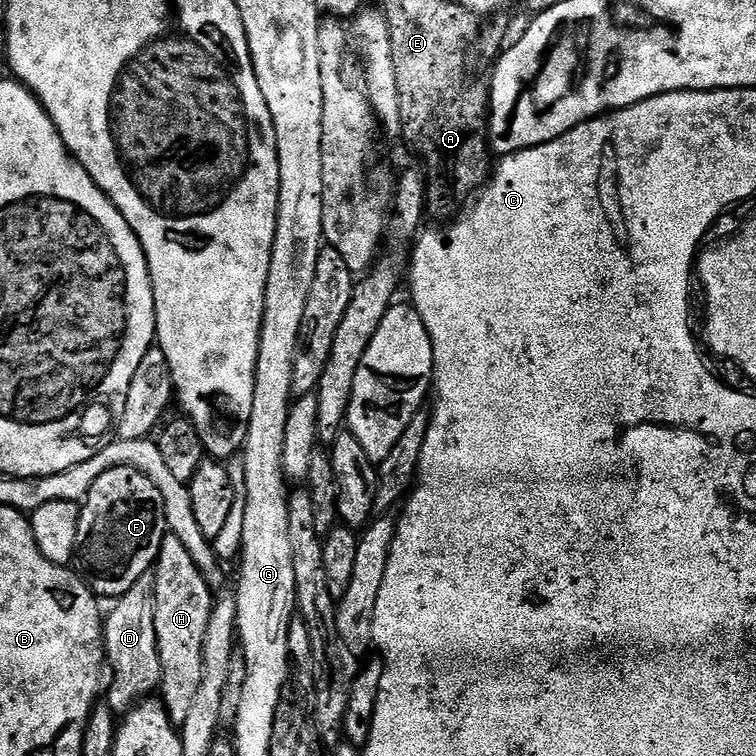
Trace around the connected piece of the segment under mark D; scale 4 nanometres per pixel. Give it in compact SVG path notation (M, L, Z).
M155 575L138 578L130 591L113 603L116 605L113 606L112 613L107 613L104 622L104 654L110 669L106 703L117 714L131 712L141 700L149 699L160 687L162 662L158 650L158 634L154 626L155 585Z

